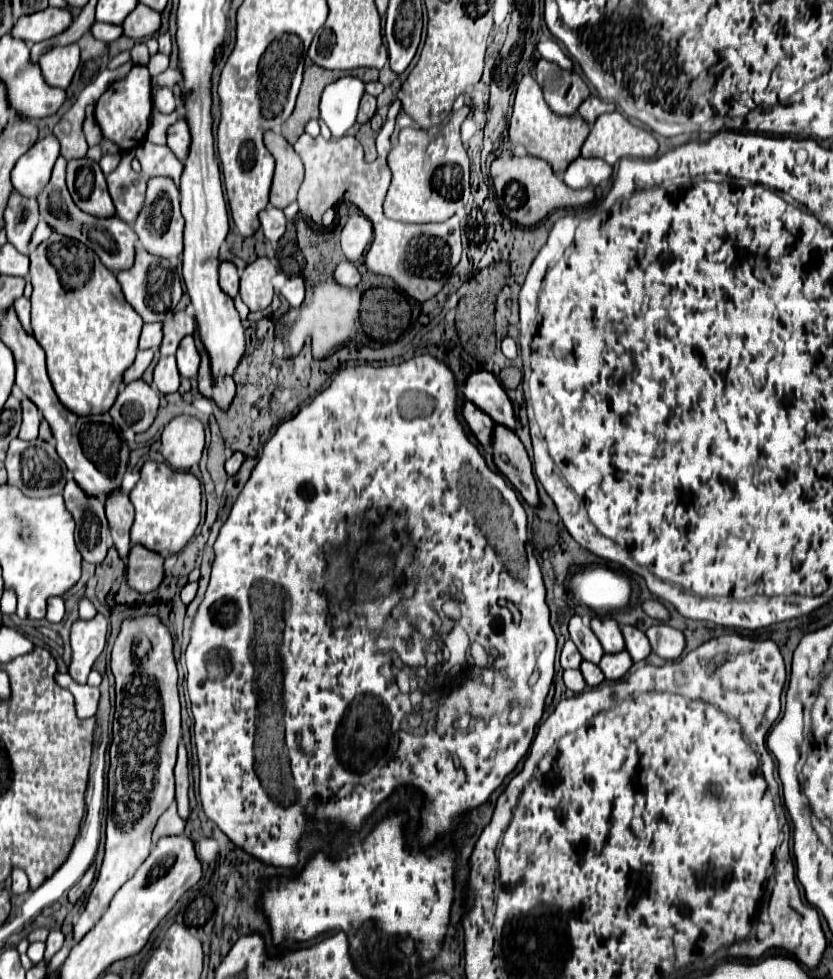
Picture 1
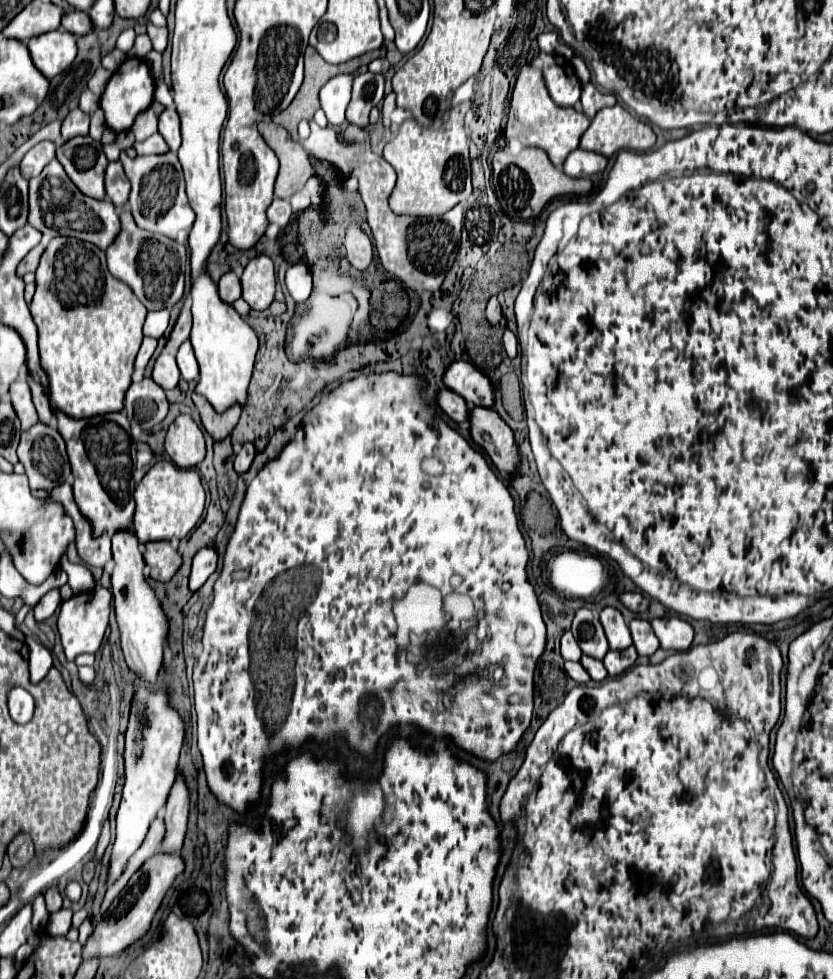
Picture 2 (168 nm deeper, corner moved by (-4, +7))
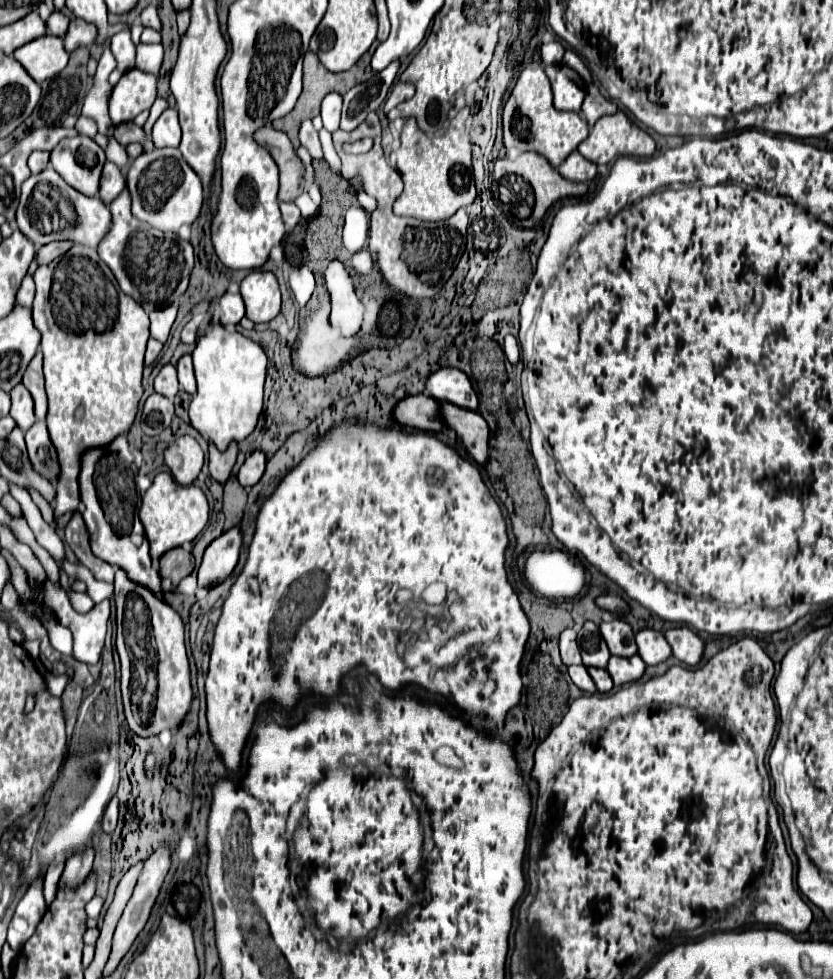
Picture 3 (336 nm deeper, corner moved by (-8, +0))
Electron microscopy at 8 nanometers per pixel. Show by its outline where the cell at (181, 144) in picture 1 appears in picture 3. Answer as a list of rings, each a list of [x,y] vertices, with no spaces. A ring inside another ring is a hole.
[[[167,108],[167,110],[157,118],[157,122],[155,122],[155,126],[153,126],[151,140],[153,140],[155,148],[179,146],[181,128],[179,128],[179,120],[177,120],[177,110],[175,110],[175,108]]]

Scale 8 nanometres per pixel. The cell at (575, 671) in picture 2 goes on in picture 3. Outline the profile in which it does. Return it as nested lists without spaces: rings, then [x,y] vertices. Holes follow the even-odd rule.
[[[569,666],[569,676],[573,680],[573,684],[583,690],[583,692],[589,692],[589,694],[595,694],[597,688],[595,688],[595,682],[591,680],[589,672],[585,666]]]

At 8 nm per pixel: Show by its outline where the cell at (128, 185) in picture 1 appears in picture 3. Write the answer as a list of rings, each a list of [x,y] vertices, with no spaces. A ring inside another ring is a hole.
[[[105,162],[103,172],[101,172],[101,182],[99,182],[99,196],[105,204],[113,202],[117,194],[125,188],[125,178],[121,170],[113,162]]]

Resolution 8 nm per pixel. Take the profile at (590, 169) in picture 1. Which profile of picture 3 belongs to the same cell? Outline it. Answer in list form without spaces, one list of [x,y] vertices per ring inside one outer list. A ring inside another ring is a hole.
[[[577,150],[571,152],[565,162],[559,166],[559,172],[563,174],[563,178],[567,180],[575,180],[575,182],[587,182],[591,178],[595,178],[597,174],[597,166],[589,160],[585,160]]]

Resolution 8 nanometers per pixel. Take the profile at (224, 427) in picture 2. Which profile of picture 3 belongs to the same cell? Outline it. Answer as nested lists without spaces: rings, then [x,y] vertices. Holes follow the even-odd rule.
[[[233,442],[225,452],[219,452],[213,444],[209,444],[209,472],[211,478],[219,484],[225,484],[231,476],[231,470],[237,460],[237,444]]]

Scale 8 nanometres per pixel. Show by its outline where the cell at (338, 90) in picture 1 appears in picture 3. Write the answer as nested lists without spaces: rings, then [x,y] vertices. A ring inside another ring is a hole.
[[[331,92],[321,102],[321,118],[323,128],[329,132],[335,132],[339,128],[339,116],[341,116],[341,102],[343,98],[337,92]]]

